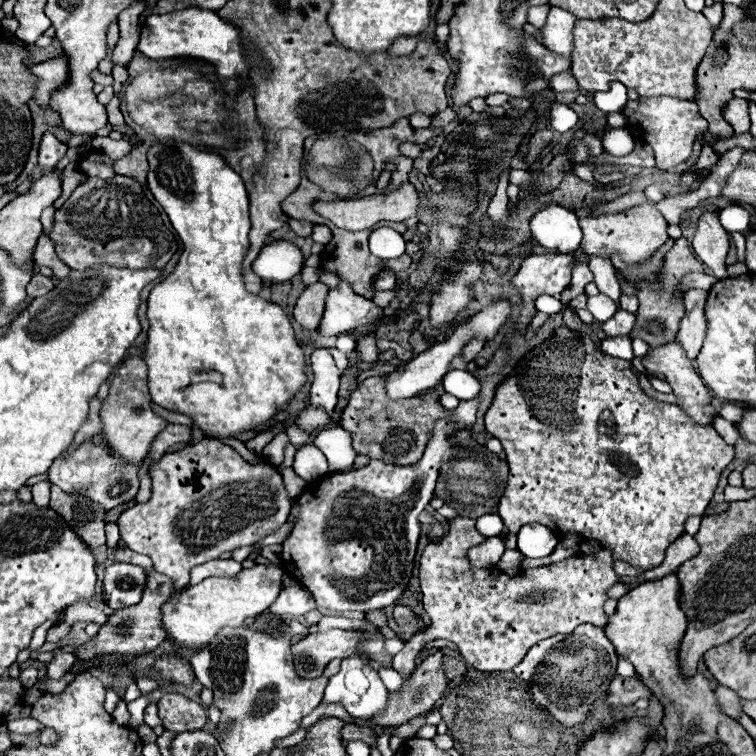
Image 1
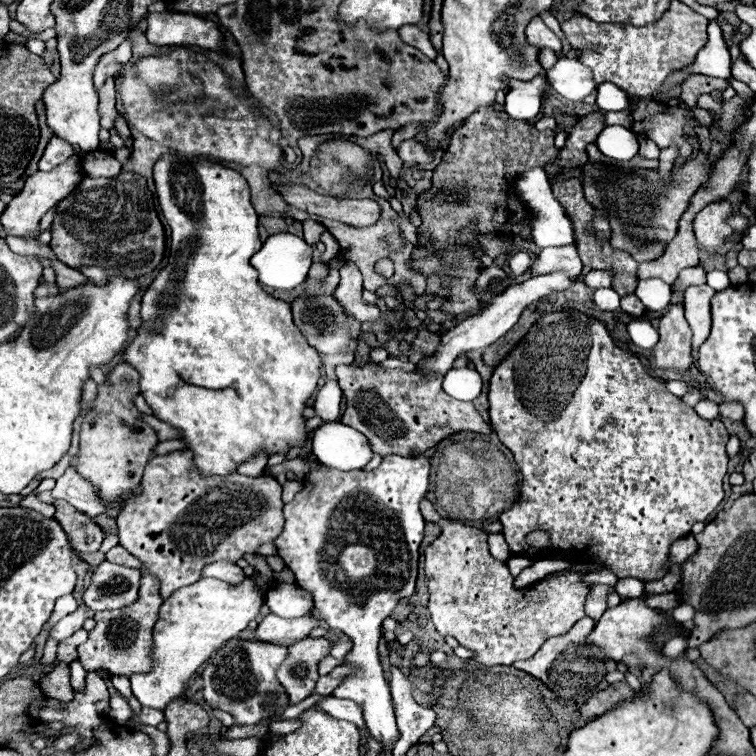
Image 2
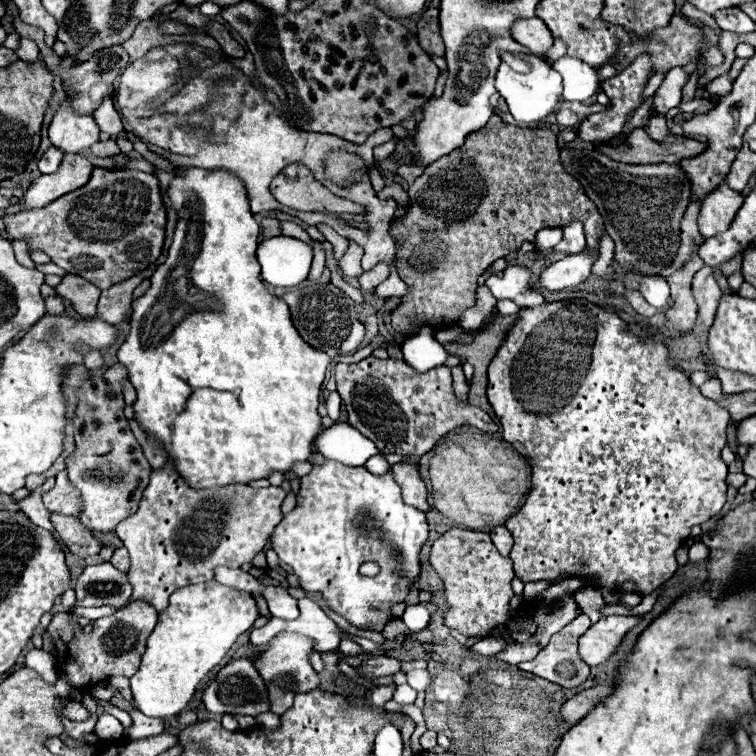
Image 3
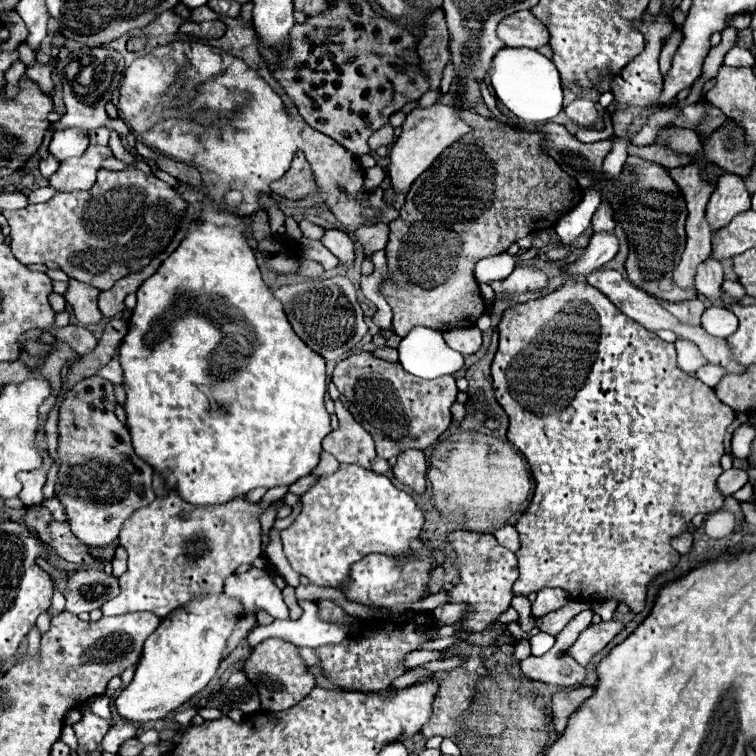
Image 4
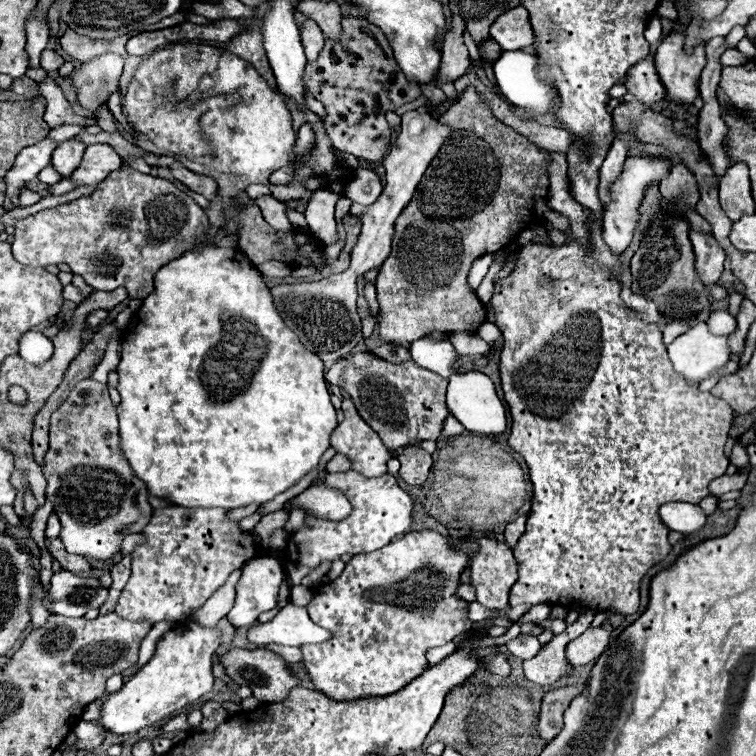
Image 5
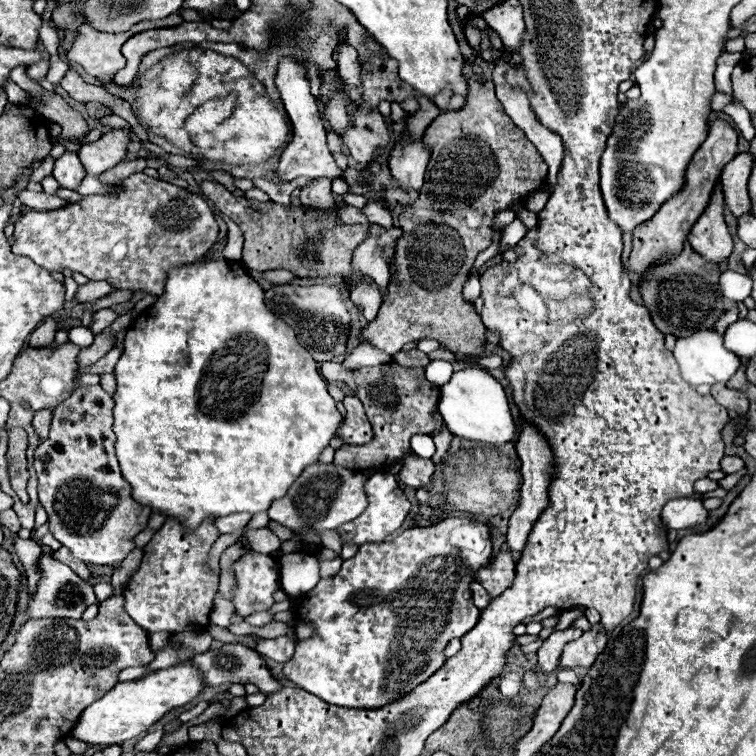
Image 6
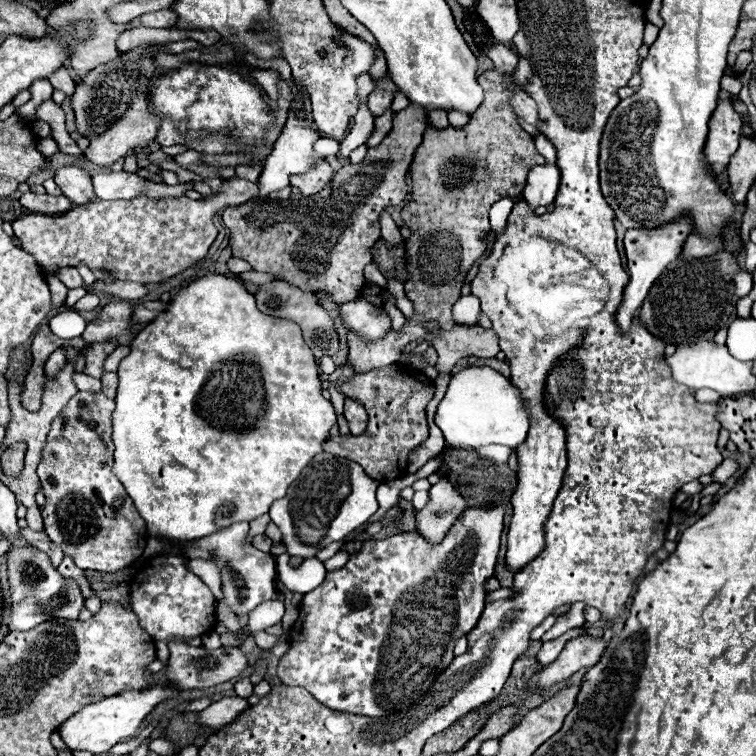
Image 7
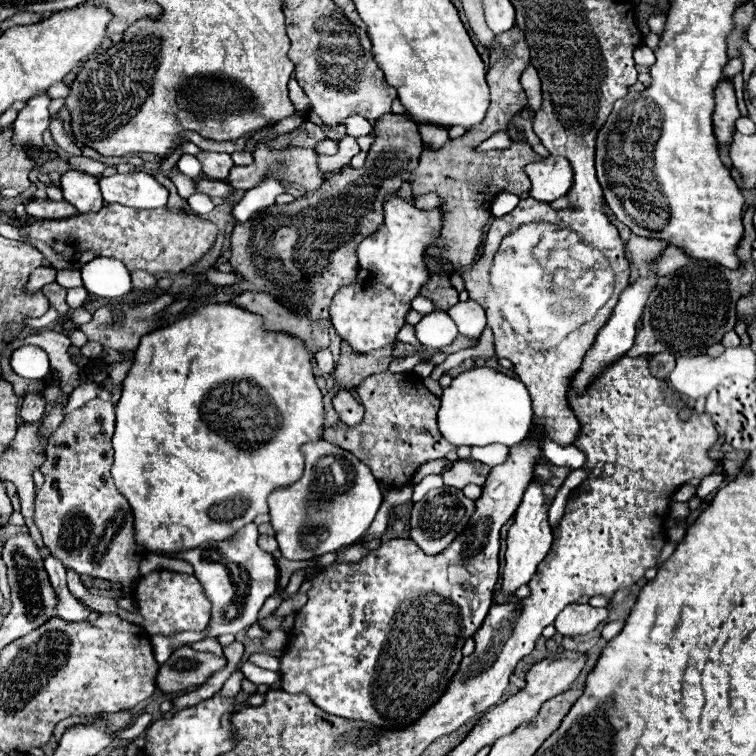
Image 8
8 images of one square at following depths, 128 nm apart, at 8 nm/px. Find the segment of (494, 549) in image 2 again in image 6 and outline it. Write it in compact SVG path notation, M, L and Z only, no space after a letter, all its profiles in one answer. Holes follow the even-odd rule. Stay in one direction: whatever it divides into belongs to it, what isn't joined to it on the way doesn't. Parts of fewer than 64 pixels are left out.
M520 420L520 428L522 428L522 432L520 432L518 442L516 442L516 452L520 458L522 488L520 488L518 508L510 516L508 534L506 534L506 544L508 544L510 552L522 552L526 548L534 522L548 508L548 488L550 488L550 482L554 480L554 452L550 448L546 436L542 436L542 432L538 428L528 424L528 420Z

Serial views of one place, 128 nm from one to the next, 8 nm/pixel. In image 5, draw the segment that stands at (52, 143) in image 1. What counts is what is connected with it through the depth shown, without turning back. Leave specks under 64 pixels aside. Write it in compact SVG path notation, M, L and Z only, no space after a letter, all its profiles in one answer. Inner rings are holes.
M46 166L46 170L42 170L42 174L38 174L38 180L44 182L44 184L48 184L48 186L52 186L52 184L60 182L62 176L52 166Z

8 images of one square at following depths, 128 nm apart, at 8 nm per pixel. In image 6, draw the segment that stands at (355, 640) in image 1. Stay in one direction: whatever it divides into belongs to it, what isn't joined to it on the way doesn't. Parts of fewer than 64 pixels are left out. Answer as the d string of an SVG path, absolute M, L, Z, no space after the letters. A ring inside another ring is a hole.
M224 644L222 648L210 648L206 652L200 652L200 654L194 654L190 658L190 662L198 668L198 672L202 674L206 686L220 686L224 682L232 682L232 684L256 684L260 688L260 692L264 694L272 694L272 692L278 692L282 686L272 678L272 674L268 676L268 668L264 664L264 660L260 658L258 652L242 646L242 644Z

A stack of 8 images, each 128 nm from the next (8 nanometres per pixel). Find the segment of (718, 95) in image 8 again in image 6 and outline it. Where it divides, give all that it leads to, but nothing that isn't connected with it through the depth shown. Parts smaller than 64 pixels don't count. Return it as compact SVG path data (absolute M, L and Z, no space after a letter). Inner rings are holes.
M716 118L710 124L708 138L696 150L690 166L686 170L686 190L682 190L682 194L676 194L674 198L670 198L670 202L666 202L666 206L662 206L662 210L658 210L658 214L650 222L636 226L636 230L632 232L632 252L630 252L630 270L632 272L642 276L646 270L660 266L664 262L670 262L682 252L688 232L692 230L694 222L706 210L706 206L710 202L710 192L712 192L722 168L730 160L734 160L736 148L738 148L738 132L736 132L734 124L726 118Z

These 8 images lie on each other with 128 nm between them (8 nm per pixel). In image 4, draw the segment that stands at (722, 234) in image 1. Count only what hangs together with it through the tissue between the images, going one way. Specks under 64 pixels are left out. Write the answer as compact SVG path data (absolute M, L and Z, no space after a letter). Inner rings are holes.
M724 172L706 210L706 218L712 228L724 228L734 216L750 210L750 192L746 190L742 176Z

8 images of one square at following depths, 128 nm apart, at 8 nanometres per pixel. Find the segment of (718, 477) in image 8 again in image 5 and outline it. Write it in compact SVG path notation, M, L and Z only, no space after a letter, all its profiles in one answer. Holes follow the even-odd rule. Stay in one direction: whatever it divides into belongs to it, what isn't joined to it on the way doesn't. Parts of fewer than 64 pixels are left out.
M736 442L734 450L732 450L732 454L730 454L730 464L736 466L736 468L742 468L742 466L748 464L748 454L746 454L746 450L742 448L740 442Z

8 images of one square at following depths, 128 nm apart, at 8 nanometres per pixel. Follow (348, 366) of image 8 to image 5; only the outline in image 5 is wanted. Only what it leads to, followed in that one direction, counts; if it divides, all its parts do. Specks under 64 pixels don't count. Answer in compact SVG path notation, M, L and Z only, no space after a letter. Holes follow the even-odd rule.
M468 86L464 92L462 92L462 98L458 98L440 118L438 118L440 124L446 124L450 126L450 138L442 144L440 152L436 154L436 158L430 162L428 170L424 172L424 178L422 182L418 184L418 190L414 194L414 198L410 200L410 204L402 210L402 214L398 216L394 228L394 242L392 242L392 254L390 258L386 258L386 262L382 264L382 270L378 272L378 278L376 278L376 290L378 290L378 304L380 304L380 320L378 320L378 338L384 340L386 344L406 344L406 342L414 342L422 336L426 336L428 332L434 332L434 330L440 330L440 332L476 332L478 326L482 322L486 322L486 312L484 312L484 304L476 298L476 294L468 288L468 282L466 282L466 276L468 276L468 270L470 266L474 264L476 258L484 256L484 254L492 254L492 252L498 252L500 248L504 248L508 242L512 242L518 232L522 230L528 230L532 228L534 224L540 224L542 222L542 216L544 212L548 212L550 208L546 206L546 194L548 194L548 164L550 164L550 156L546 152L540 152L540 148L536 144L532 144L526 136L518 134L514 128L502 124L490 110L490 106L480 98L480 94L476 92L474 86Z

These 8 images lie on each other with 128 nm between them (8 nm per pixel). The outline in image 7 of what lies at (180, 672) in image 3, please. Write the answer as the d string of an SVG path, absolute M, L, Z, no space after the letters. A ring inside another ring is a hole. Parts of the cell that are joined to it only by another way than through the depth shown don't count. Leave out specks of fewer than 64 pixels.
M152 686L152 688L142 690L142 692L122 692L122 694L116 694L116 696L104 698L102 702L90 704L84 710L80 710L78 714L74 714L74 718L66 720L60 726L60 736L66 742L70 752L86 750L86 752L92 752L92 754L104 754L114 744L132 736L138 730L138 726L142 724L142 720L146 718L146 714L156 704L160 704L166 698L174 698L174 696L178 696L178 690L172 688L172 686L166 686L166 688L164 686Z

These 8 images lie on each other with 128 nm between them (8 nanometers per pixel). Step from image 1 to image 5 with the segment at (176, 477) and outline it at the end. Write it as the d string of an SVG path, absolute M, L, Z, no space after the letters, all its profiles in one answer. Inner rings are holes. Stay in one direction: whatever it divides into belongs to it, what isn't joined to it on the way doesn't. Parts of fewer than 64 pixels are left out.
M168 506L162 510L154 510L150 524L142 530L146 536L146 544L140 544L132 552L132 576L122 590L122 596L116 604L116 614L126 620L148 620L150 624L168 620L172 624L180 624L188 620L188 616L198 610L230 576L232 570L242 568L250 558L258 554L258 546L254 546L254 538L250 538L248 530L242 530L238 522L230 522L224 510L218 508L182 508Z

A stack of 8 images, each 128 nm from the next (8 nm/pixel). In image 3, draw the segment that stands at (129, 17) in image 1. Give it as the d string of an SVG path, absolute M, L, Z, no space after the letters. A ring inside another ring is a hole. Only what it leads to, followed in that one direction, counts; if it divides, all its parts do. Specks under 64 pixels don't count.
M120 46L102 48L78 66L74 64L74 58L62 58L60 66L58 66L58 74L62 76L62 86L66 90L66 96L70 100L70 106L74 108L74 112L80 116L96 112L98 106L104 102L104 98L114 94L114 82L126 66L128 66L128 54Z

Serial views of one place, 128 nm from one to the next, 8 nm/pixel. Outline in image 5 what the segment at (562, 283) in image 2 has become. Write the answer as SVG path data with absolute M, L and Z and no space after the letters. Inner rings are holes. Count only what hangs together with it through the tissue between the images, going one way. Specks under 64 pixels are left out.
M634 154L634 156L628 156L624 160L620 176L608 188L610 190L610 202L604 210L604 226L602 226L604 228L602 238L614 252L624 252L626 246L632 242L632 234L640 222L640 204L644 200L644 190L650 184L658 186L670 174L672 166L674 166L674 162L664 154L660 154L660 156Z

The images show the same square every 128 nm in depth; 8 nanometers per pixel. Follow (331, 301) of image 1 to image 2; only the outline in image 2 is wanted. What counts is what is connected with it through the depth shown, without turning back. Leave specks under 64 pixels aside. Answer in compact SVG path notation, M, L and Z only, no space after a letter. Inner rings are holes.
M346 262L340 268L340 284L334 292L338 302L342 302L342 308L354 316L360 322L372 322L380 318L380 310L374 304L366 304L362 300L362 274L354 262Z

